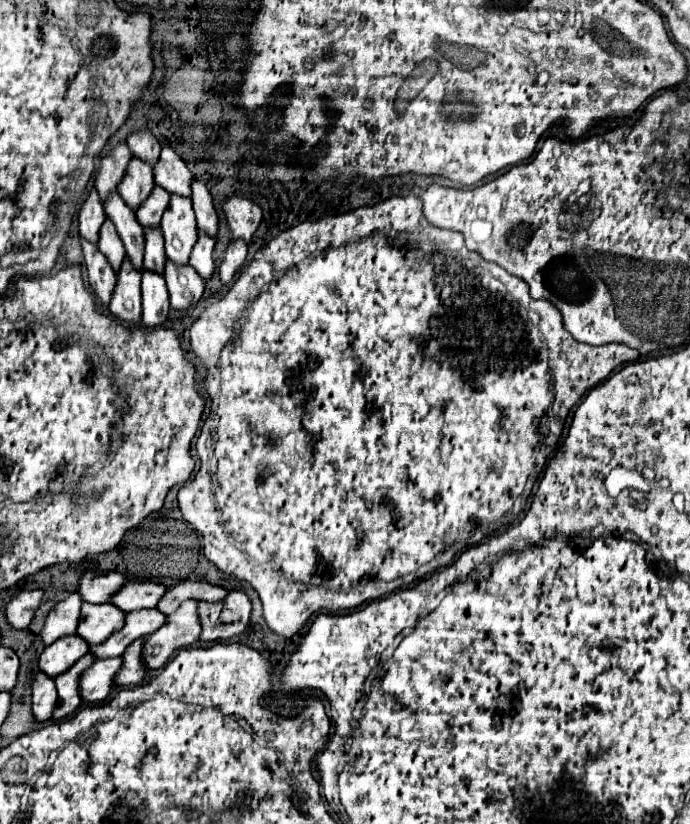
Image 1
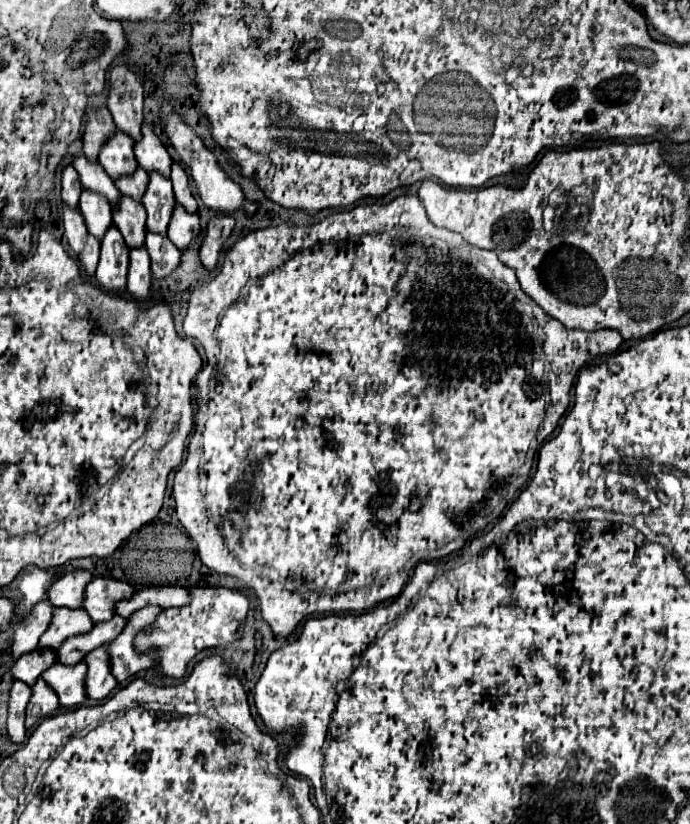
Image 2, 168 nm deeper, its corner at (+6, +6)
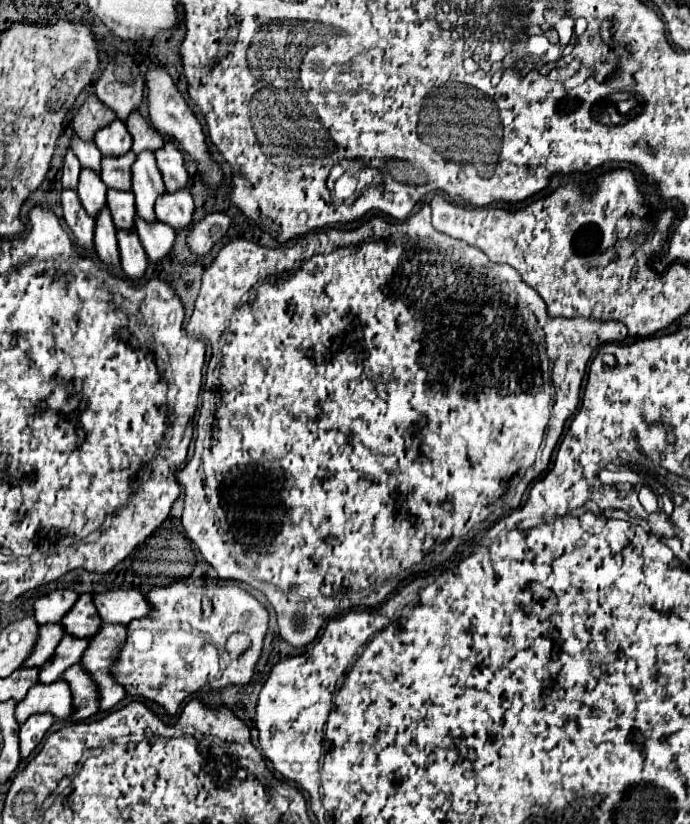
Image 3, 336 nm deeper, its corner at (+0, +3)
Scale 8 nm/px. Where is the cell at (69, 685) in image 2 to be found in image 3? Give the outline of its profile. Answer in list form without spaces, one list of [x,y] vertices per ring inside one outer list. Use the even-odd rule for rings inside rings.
[[[55,681],[51,685],[35,685],[27,697],[15,707],[15,721],[23,725],[35,713],[51,713],[55,719],[65,719],[73,713],[71,691],[67,683]]]

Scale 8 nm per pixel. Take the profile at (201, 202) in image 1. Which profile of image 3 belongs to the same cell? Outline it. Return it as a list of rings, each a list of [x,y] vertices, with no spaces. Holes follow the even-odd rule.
[[[167,141],[161,149],[155,151],[155,159],[157,159],[157,167],[161,171],[161,177],[163,177],[167,191],[187,187],[189,175],[183,167],[183,155],[171,141]]]

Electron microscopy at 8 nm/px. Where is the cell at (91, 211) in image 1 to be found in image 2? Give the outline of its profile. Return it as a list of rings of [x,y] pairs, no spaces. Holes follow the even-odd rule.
[[[67,166],[63,170],[63,180],[61,180],[61,198],[63,202],[69,206],[69,208],[77,208],[79,206],[79,198],[81,198],[81,192],[83,192],[83,186],[81,186],[81,180],[79,180],[79,174],[73,166]]]

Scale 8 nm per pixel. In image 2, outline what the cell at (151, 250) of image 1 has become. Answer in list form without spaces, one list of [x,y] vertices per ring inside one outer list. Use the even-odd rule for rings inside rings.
[[[121,198],[121,206],[113,210],[113,222],[119,228],[119,232],[125,238],[125,244],[129,248],[143,248],[145,236],[147,236],[147,218],[145,208],[141,202],[133,202],[131,198]]]

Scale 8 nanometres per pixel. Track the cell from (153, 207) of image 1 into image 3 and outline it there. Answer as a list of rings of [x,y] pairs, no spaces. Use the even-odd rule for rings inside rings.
[[[129,151],[119,157],[101,157],[101,179],[107,187],[129,191],[131,189],[131,161],[135,161],[135,153]]]

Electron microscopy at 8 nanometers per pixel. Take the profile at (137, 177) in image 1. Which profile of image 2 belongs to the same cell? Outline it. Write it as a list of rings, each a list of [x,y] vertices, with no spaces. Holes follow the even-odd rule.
[[[117,130],[117,134],[109,140],[109,144],[105,148],[101,148],[101,156],[99,156],[99,164],[105,168],[105,172],[117,180],[123,174],[133,174],[139,164],[133,152],[133,140],[127,134],[121,134]]]

